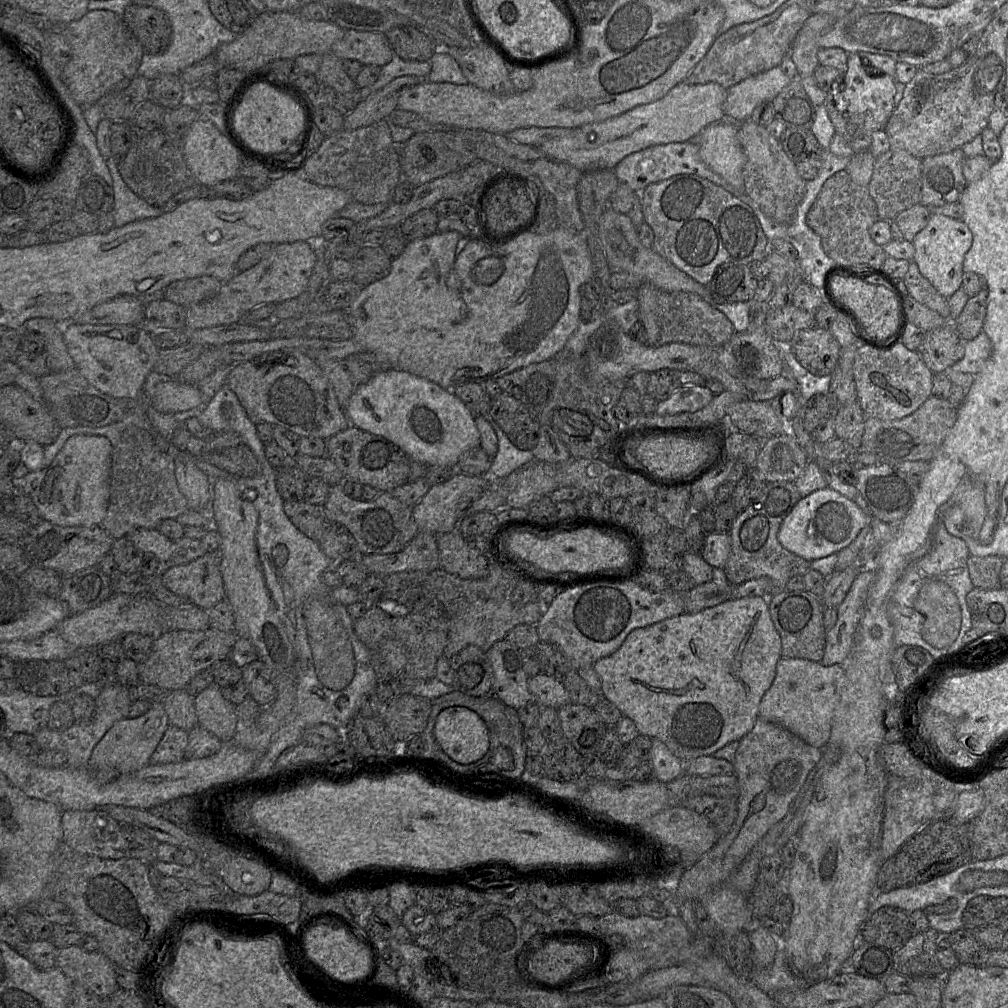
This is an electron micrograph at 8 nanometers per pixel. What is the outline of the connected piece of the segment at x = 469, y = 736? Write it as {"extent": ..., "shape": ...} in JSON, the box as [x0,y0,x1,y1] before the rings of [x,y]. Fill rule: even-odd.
{"extent":[434,706,490,765],"shape":[[[463,706],[443,709],[436,718],[434,735],[442,751],[461,765],[479,761],[490,747],[485,721]]]}

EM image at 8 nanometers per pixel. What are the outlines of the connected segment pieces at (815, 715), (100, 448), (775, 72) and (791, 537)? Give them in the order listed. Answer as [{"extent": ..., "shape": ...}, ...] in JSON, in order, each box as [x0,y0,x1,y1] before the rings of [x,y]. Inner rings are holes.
[{"extent":[759,657,844,748],"shape":[[[781,657],[774,681],[759,704],[759,719],[787,729],[813,747],[824,748],[829,742],[832,718],[844,685],[841,664],[823,666],[811,660]]]},{"extent":[18,435,113,526],"shape":[[[75,435],[70,437],[47,468],[29,472],[18,481],[18,489],[28,495],[44,521],[58,526],[101,525],[109,505],[113,445],[105,436]]]},{"extent":[725,66,791,123],"shape":[[[777,66],[735,84],[727,89],[725,119],[736,123],[750,120],[759,104],[771,102],[791,81]]]},{"extent":[778,487,870,562],"shape":[[[825,487],[798,501],[781,523],[778,540],[785,549],[811,562],[838,553],[870,524],[870,513],[865,513],[839,492]]]}]

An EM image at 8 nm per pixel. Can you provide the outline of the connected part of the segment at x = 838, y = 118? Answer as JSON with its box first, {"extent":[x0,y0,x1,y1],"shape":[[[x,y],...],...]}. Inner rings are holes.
{"extent":[825,53,895,152],"shape":[[[849,53],[847,62],[847,70],[841,80],[827,93],[825,106],[835,132],[844,138],[854,152],[861,152],[869,150],[872,134],[885,129],[895,109],[895,79],[888,75],[869,75],[857,53]]]}

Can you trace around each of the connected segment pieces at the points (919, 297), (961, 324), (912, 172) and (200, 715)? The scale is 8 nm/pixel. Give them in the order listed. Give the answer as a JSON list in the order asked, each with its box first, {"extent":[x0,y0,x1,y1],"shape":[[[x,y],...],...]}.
[{"extent":[903,261,950,320],"shape":[[[911,261],[903,278],[908,295],[917,302],[940,314],[945,320],[950,318],[948,299],[943,297],[920,273],[918,265]]]},{"extent":[953,289,988,342],"shape":[[[983,289],[968,299],[960,315],[953,321],[954,327],[963,342],[973,340],[982,331],[987,301],[988,291]]]},{"extent":[868,149,922,221],"shape":[[[889,149],[875,158],[868,189],[879,219],[892,221],[902,211],[920,203],[922,159],[905,150]]]},{"extent":[194,683,236,742],"shape":[[[213,683],[195,695],[194,706],[198,725],[222,742],[232,739],[236,732],[236,705],[222,696],[221,687]]]}]

